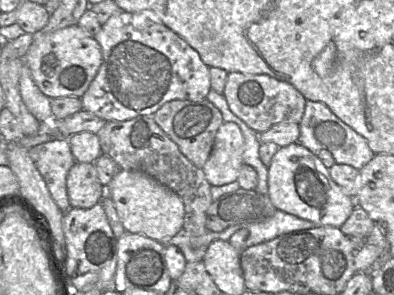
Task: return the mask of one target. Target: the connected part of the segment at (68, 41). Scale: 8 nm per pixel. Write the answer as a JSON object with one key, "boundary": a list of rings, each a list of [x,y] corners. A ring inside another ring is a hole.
{"boundary":[[[78,25],[50,33],[44,33],[43,29],[35,33],[33,42],[23,58],[37,87],[51,99],[81,98],[88,90],[102,64],[102,52],[99,43]]]}

